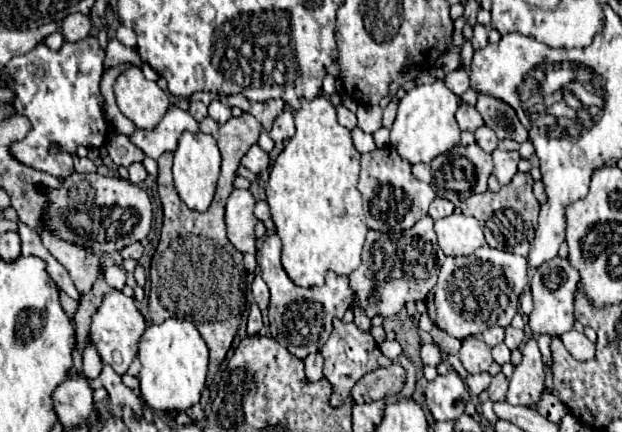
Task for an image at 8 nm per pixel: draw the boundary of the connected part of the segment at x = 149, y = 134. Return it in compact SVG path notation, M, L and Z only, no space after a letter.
M170 107L156 129L152 131L138 129L130 137L130 141L134 141L134 145L138 145L138 149L142 149L146 157L158 159L162 153L176 149L178 139L184 131L192 133L198 131L196 119L188 111L182 111L180 107Z

